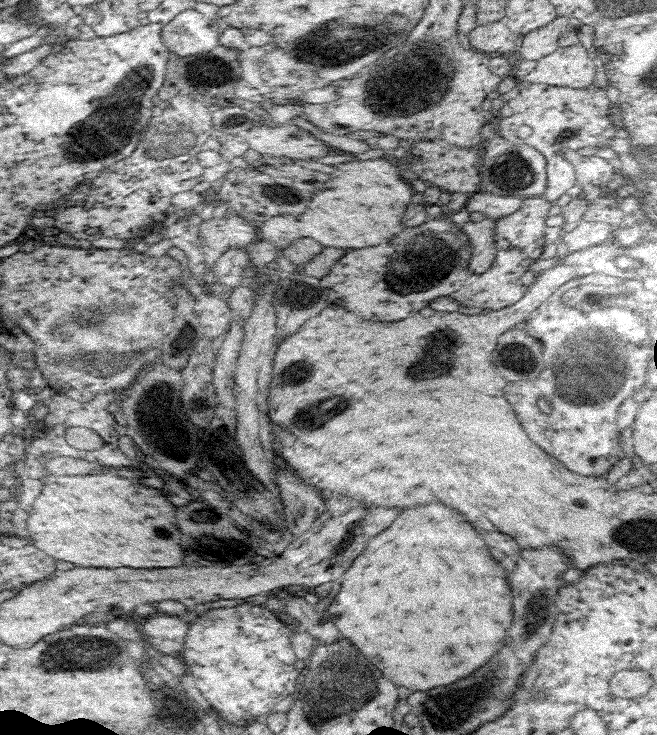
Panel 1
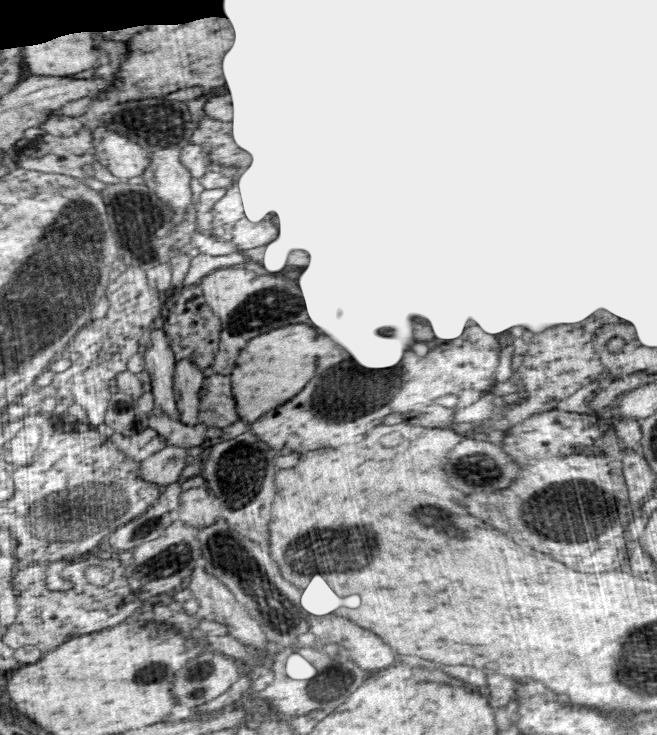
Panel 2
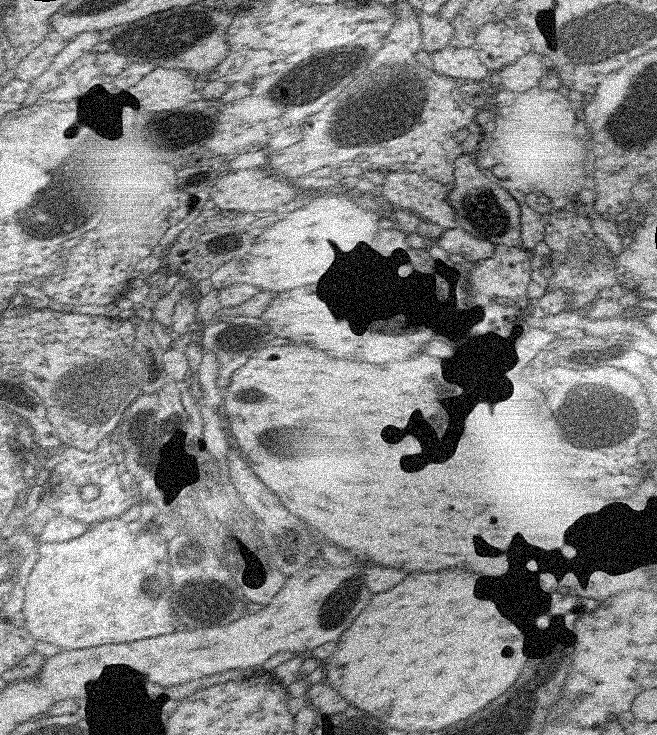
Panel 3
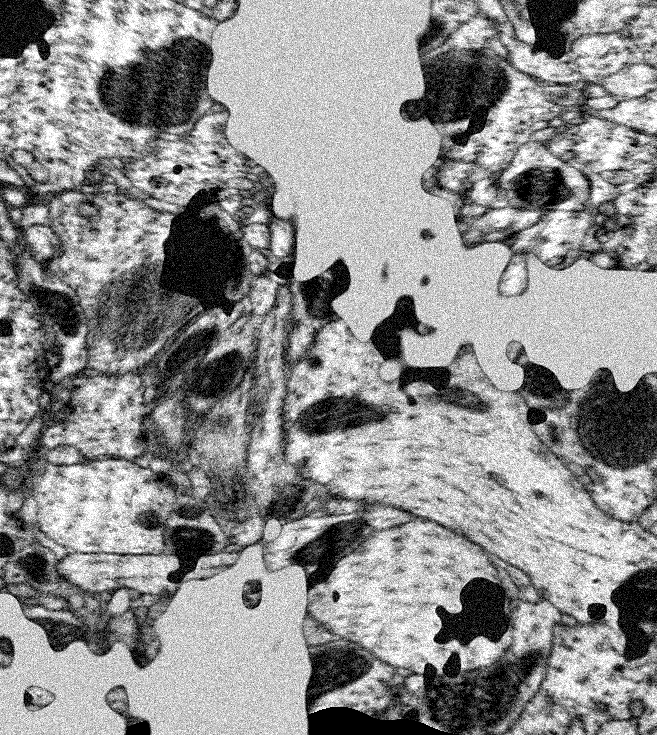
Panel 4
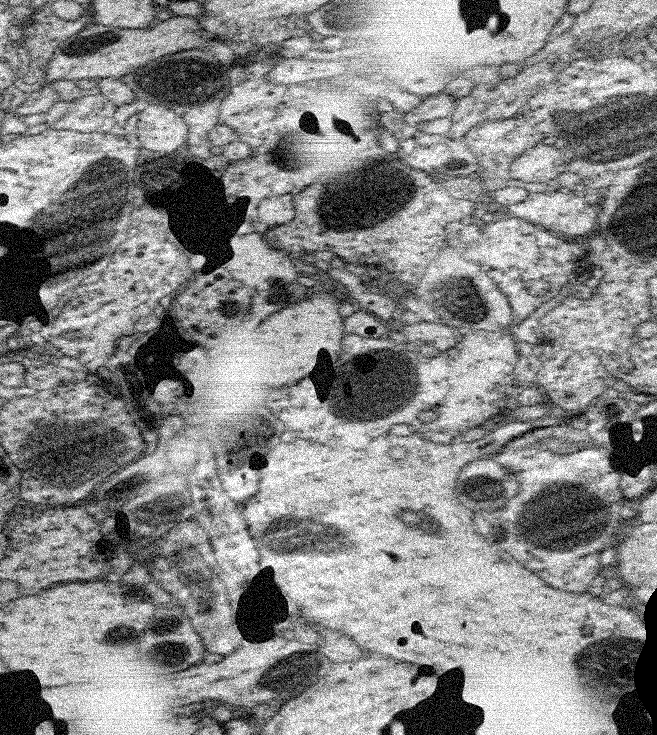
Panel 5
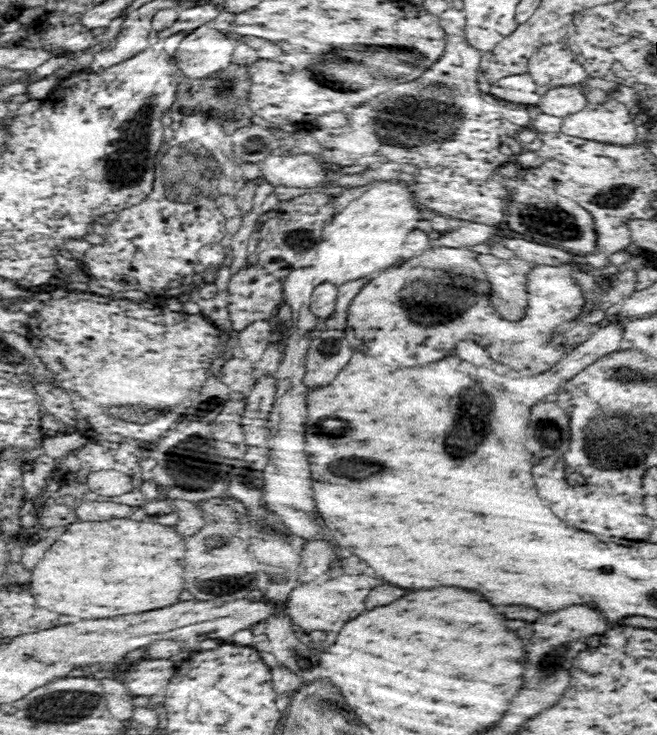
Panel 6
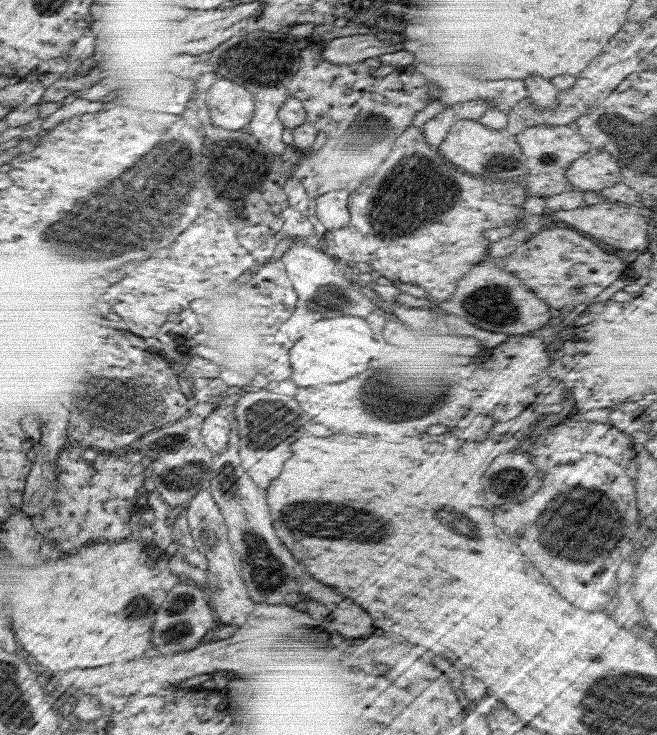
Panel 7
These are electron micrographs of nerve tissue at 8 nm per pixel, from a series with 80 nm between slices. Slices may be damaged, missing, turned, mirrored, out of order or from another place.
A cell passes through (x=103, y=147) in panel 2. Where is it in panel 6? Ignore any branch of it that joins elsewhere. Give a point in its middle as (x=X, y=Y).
(x=204, y=52)

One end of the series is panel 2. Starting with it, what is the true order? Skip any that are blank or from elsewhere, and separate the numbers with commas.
2, 7, 5, 4, 3, 1, 6

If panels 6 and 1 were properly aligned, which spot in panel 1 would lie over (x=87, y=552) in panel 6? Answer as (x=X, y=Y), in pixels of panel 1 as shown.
(x=75, y=504)

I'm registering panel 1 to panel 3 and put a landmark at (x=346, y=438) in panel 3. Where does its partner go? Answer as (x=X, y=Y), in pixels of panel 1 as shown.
(x=364, y=392)

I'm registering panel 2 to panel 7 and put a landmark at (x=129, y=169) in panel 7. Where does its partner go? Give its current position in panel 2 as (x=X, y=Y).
(x=48, y=230)

